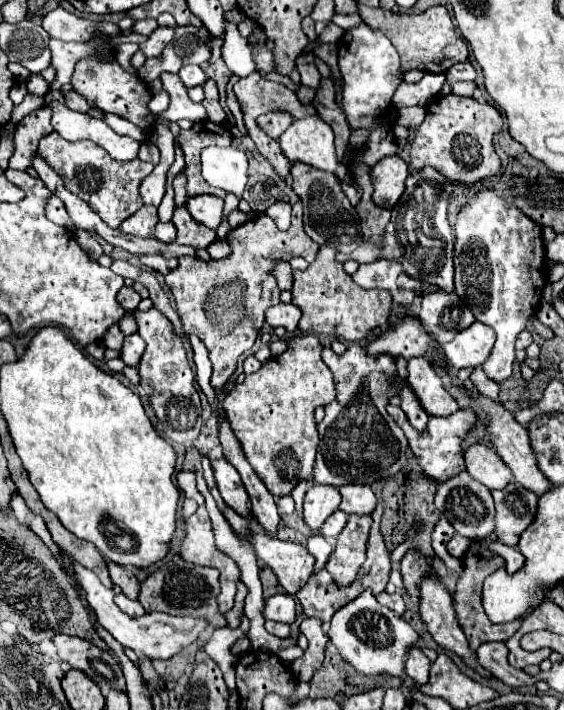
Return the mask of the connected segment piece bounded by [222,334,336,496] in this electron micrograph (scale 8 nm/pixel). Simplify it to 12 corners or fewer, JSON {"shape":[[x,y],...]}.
{"shape":[[300,334],[222,402],[272,496],[312,484],[336,396]]}

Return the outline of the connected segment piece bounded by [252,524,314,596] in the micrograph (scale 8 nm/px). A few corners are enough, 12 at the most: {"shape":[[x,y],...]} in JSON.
{"shape":[[252,524],[256,556],[290,596],[312,576],[314,556]]}

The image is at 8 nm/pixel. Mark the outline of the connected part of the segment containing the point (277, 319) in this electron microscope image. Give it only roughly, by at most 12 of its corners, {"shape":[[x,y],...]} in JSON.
{"shape":[[278,304],[266,310],[270,326],[294,332],[300,310],[294,304]]}

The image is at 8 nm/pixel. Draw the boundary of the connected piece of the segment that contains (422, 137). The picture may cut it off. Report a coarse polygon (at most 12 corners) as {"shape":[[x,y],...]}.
{"shape":[[434,98],[412,168],[474,186],[494,174],[496,108]]}

